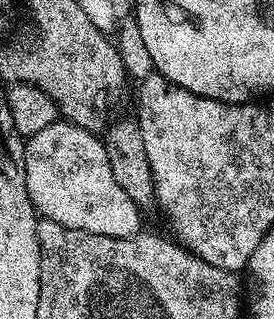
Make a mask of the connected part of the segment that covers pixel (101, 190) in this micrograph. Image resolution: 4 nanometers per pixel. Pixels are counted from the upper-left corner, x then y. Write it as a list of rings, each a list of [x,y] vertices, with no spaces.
[[[67,121],[46,125],[41,132],[27,136],[24,172],[28,196],[37,216],[58,221],[66,229],[98,233],[102,237],[128,239],[141,234],[141,209],[118,185],[99,134]]]

